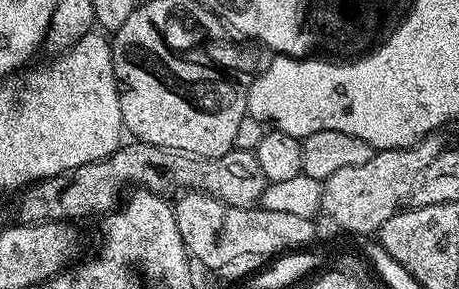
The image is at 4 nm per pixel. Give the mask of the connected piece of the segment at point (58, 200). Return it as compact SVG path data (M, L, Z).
M143 141L127 144L120 144L114 153L102 161L94 161L70 169L68 173L46 177L44 181L28 185L21 193L23 206L19 209L18 220L70 222L73 217L89 217L93 213L106 215L120 204L126 185L160 195L171 195L176 191L208 193L233 207L249 209L262 198L265 187L269 184L261 171L261 163L257 163L254 152L249 150L234 148L220 157L193 157L190 153L162 149Z

